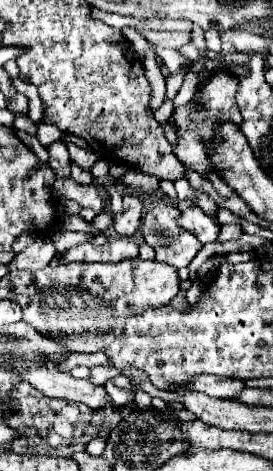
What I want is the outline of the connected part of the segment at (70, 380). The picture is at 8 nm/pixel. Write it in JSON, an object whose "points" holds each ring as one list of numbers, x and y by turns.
{"points":[[27,366,21,368,19,378,23,382,33,384,39,392,43,392,49,398,65,398,65,400,77,400,91,408,103,408,109,396,105,394,103,386,93,386,87,380,77,380,67,372,47,370,45,366]]}

